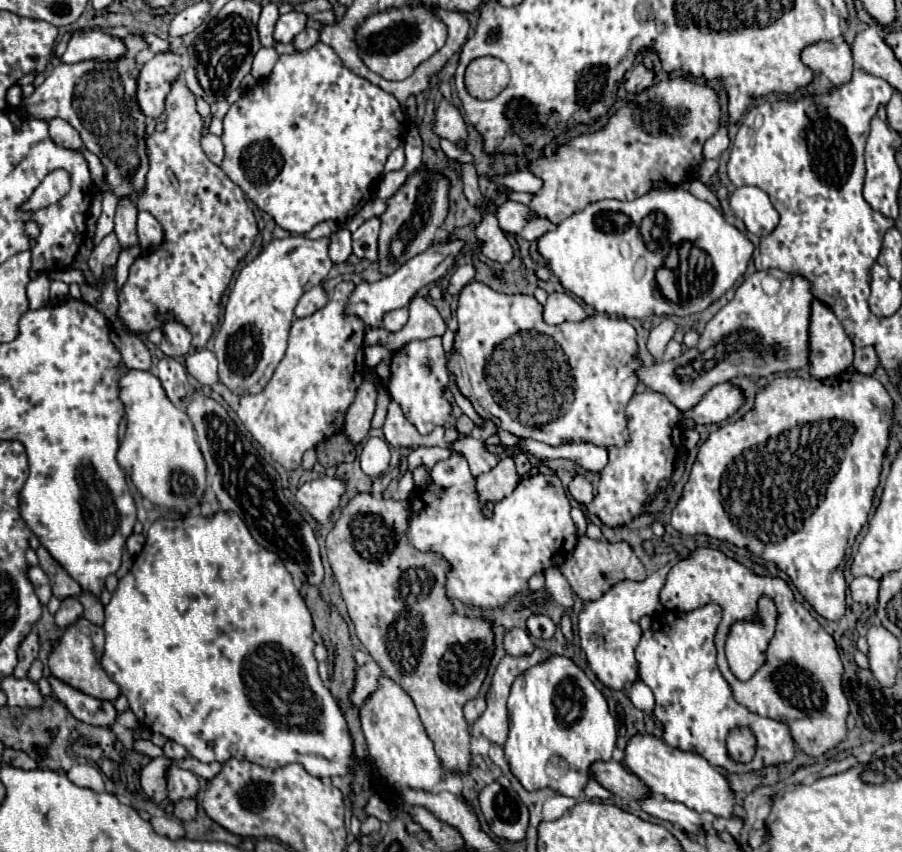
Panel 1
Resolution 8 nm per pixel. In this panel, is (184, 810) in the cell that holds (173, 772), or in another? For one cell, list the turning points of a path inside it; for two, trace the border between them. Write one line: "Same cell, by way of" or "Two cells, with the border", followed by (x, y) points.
Two cells, with the border (173, 802), (180, 801), (180, 799), (198, 798)

